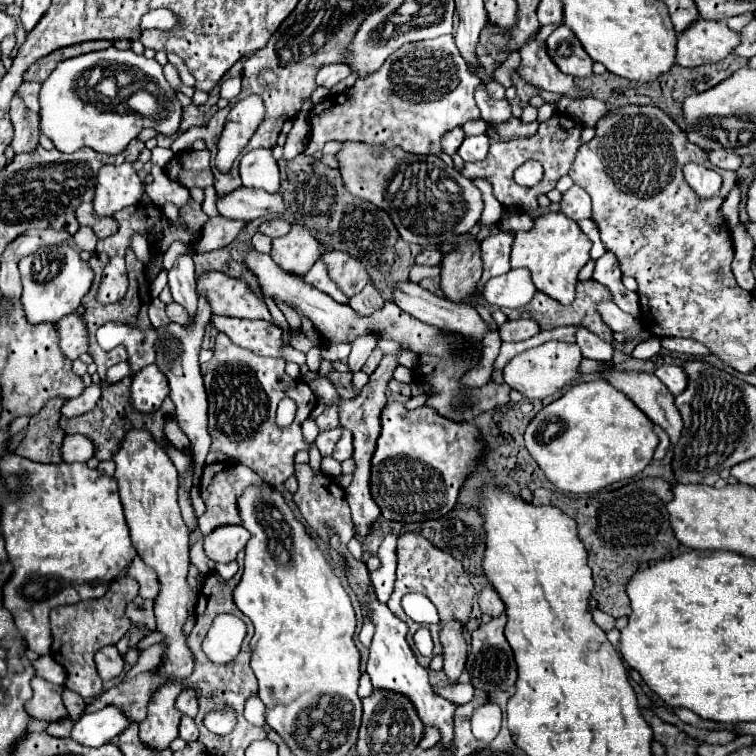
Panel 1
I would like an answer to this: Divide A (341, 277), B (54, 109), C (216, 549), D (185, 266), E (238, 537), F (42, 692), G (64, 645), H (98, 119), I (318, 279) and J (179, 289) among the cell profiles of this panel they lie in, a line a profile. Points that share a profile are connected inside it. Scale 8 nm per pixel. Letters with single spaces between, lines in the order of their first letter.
A
B H
C E
D J
F
G
I

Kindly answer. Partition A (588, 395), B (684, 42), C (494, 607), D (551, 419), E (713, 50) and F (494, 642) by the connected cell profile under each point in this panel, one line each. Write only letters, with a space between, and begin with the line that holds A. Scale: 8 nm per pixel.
A D
B E
C
F

